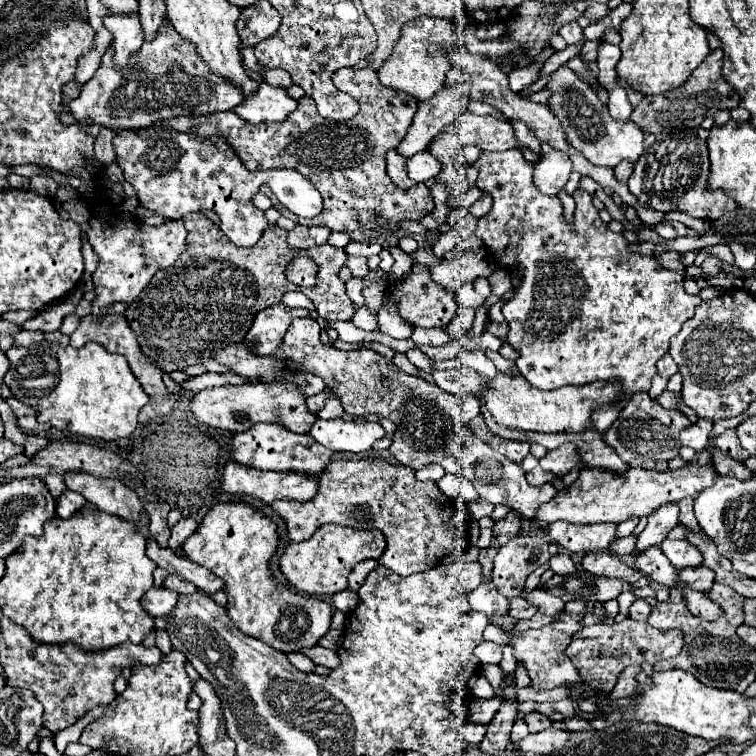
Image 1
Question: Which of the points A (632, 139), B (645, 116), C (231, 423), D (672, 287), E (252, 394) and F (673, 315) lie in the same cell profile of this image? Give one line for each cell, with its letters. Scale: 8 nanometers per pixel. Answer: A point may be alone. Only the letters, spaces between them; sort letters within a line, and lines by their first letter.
A
B
C E
D F

